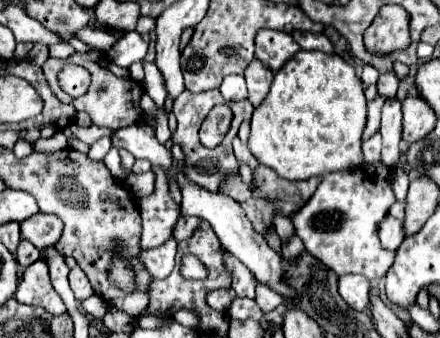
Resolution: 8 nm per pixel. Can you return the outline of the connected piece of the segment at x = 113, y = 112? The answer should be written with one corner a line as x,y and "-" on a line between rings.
92,50
92,52
74,52
74,54
72,54
70,58
66,58
66,60
48,58
48,60
44,62
42,70
44,70
44,76
46,76
46,80
48,80
48,84
50,84
50,88
52,88
54,94
62,92
60,86
58,86
58,82
56,82
56,74
58,74
58,70
60,70
64,64
70,64
70,62
84,66
84,68
92,74
92,84
90,84
88,92
86,92
84,96
80,96
80,98
70,98
70,96
66,94
64,104
72,104
76,110
84,110
84,112
90,116
92,124
96,124
96,126
122,128
122,126
130,126
130,124
134,124
134,122
138,122
138,120
142,118
142,110
140,110
140,92
142,92
142,90
140,90
140,84
134,82
134,80
130,80
130,78
118,78
118,76
114,76
114,74
106,68
106,60
102,58
102,54
96,52
96,50

